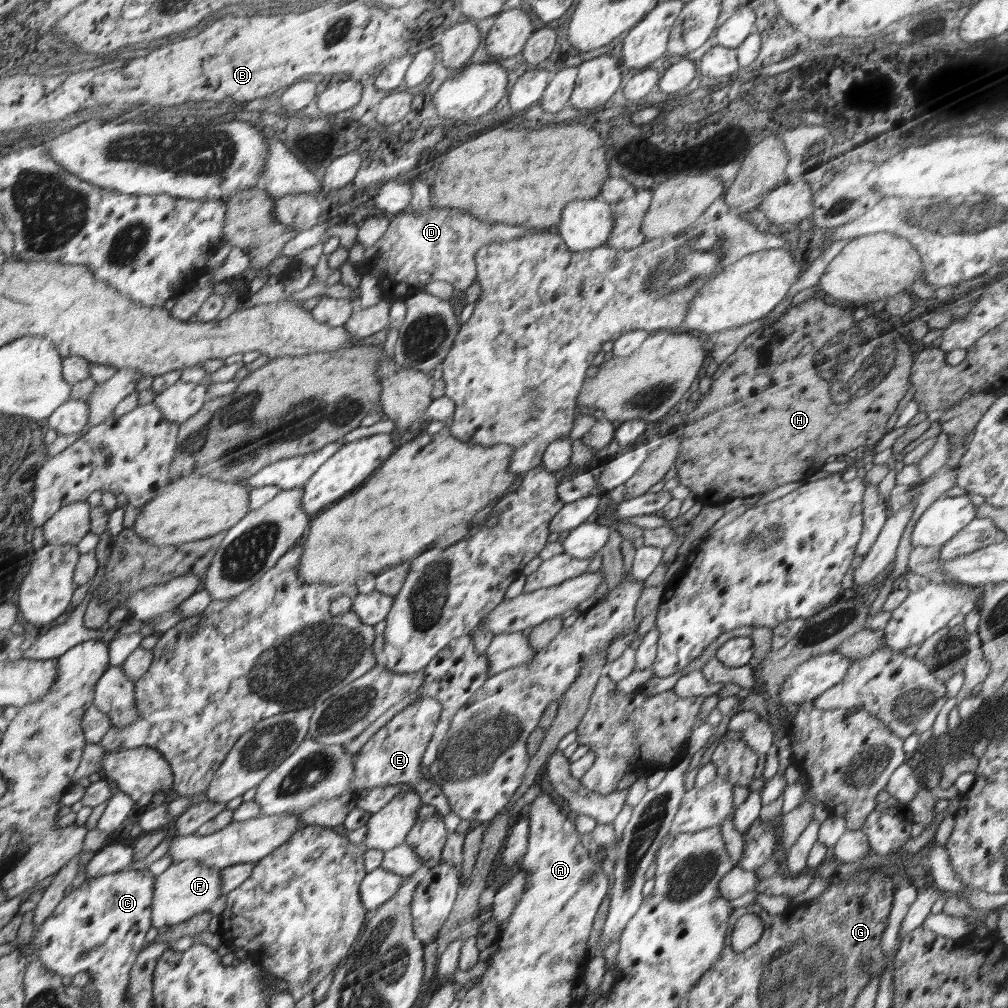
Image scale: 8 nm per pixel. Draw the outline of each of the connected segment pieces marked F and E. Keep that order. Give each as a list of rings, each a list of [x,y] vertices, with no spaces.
[[[198,860],[175,863],[166,873],[157,877],[154,908],[154,927],[175,927],[188,922],[202,912],[210,911],[214,902],[223,896],[223,870],[211,868]]]
[[[422,698],[422,700],[410,702],[410,704],[398,711],[390,721],[372,736],[362,746],[360,752],[355,754],[354,781],[351,785],[351,794],[357,796],[365,789],[384,786],[391,787],[398,784],[418,784],[422,782],[420,764],[431,743],[438,722],[442,718],[442,702],[434,698]]]

